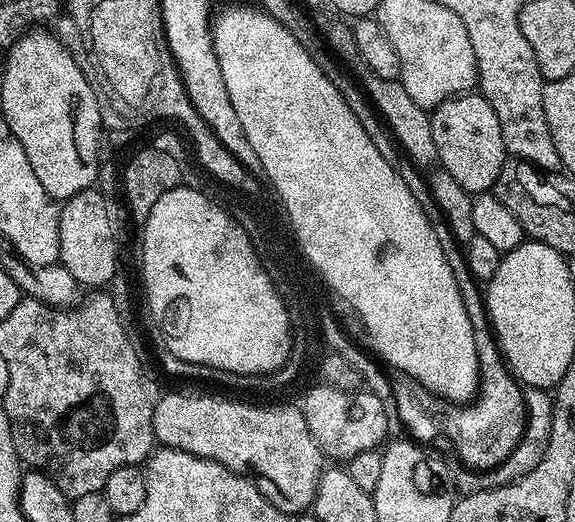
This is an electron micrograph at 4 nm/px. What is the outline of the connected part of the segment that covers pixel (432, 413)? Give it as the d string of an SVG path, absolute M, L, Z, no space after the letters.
M340 65L337 70L330 70L328 80L332 80L332 84L336 84L336 88L346 90L344 100L348 104L348 108L352 108L352 112L356 112L356 120L360 120L360 124L364 124L364 132L374 134L372 144L378 142L378 146L382 146L382 150L386 150L384 160L388 160L394 164L395 170L398 171L400 177L404 180L404 184L408 184L408 188L412 188L412 196L416 196L416 200L420 200L420 208L424 208L424 216L428 216L428 220L434 226L436 232L436 240L440 240L440 249L444 251L444 260L448 260L448 268L452 268L452 276L456 276L456 284L460 288L460 296L464 300L464 308L468 312L468 320L472 320L472 336L476 340L476 356L478 357L478 392L476 397L469 404L455 404L447 402L446 399L438 397L430 390L426 393L426 406L396 406L396 418L400 420L408 429L411 430L413 437L418 440L426 440L422 438L447 438L451 442L453 453L458 455L458 461L463 466L469 466L471 470L488 471L501 464L507 456L516 448L516 444L520 444L522 433L526 427L526 405L524 404L524 396L522 395L522 386L517 378L514 377L509 366L506 365L506 359L503 358L501 350L498 348L498 340L494 337L493 329L490 325L490 315L486 313L486 300L483 291L480 289L479 283L472 276L472 272L466 263L466 256L463 247L454 239L450 226L442 217L440 208L436 204L436 200L432 196L427 179L424 177L423 171L406 156L400 156L399 147L396 145L394 138L390 141L386 140L392 136L389 129L380 121L379 115L375 108L368 101L367 96L355 83L346 75L347 71Z

